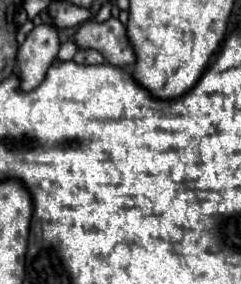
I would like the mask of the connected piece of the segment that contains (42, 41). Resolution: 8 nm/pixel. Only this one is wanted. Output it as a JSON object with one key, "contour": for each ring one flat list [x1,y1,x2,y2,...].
{"contour":[[52,23,36,25,18,49,18,65,22,73,22,89,34,89,42,83,50,61,58,55,60,39]]}

